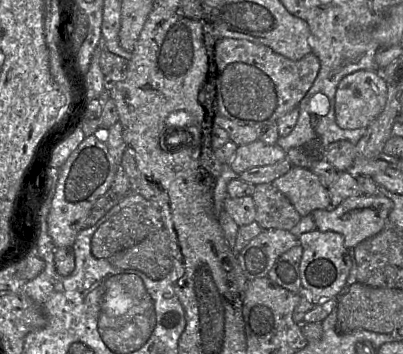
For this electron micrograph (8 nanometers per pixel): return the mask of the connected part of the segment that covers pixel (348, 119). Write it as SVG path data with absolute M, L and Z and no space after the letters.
M359 70L345 76L335 95L335 121L341 129L367 128L382 112L387 83L377 71Z

